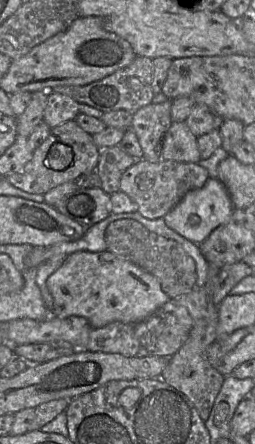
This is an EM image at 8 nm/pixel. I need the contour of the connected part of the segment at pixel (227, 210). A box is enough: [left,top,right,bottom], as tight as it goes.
[164,177,234,244]

